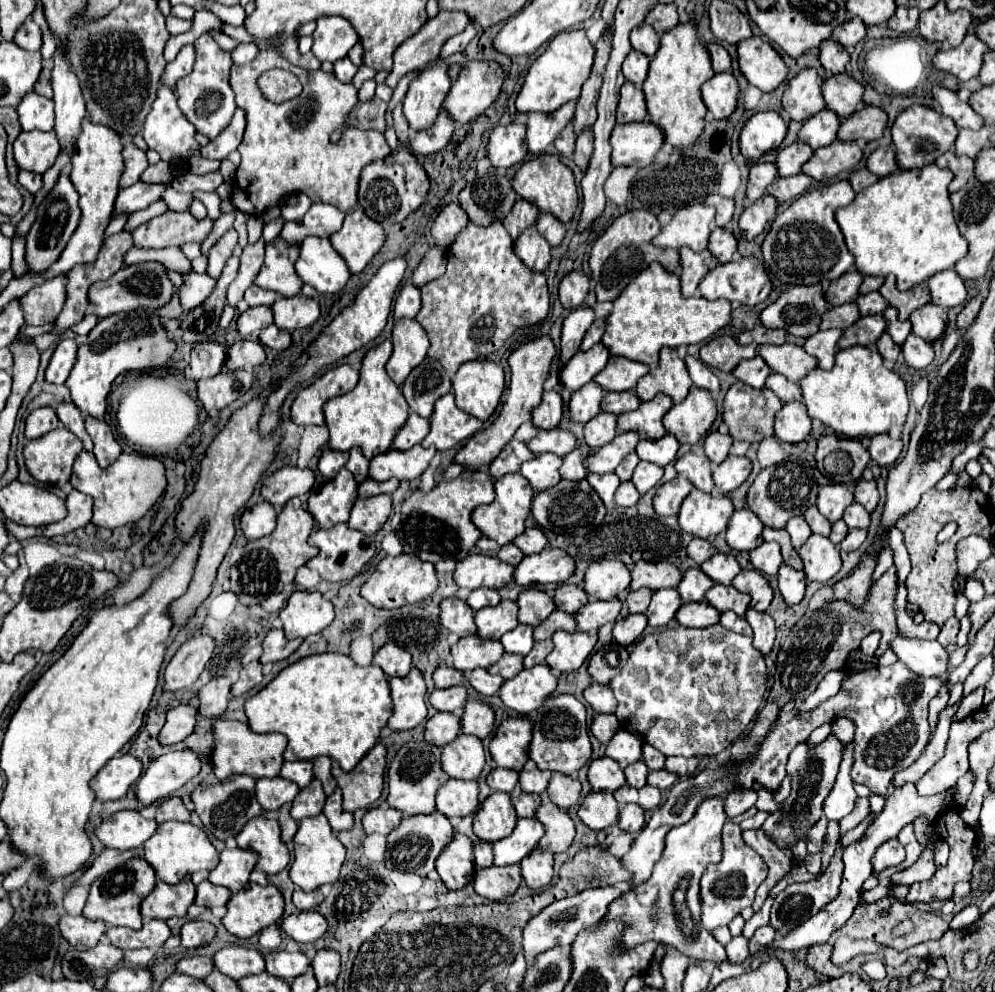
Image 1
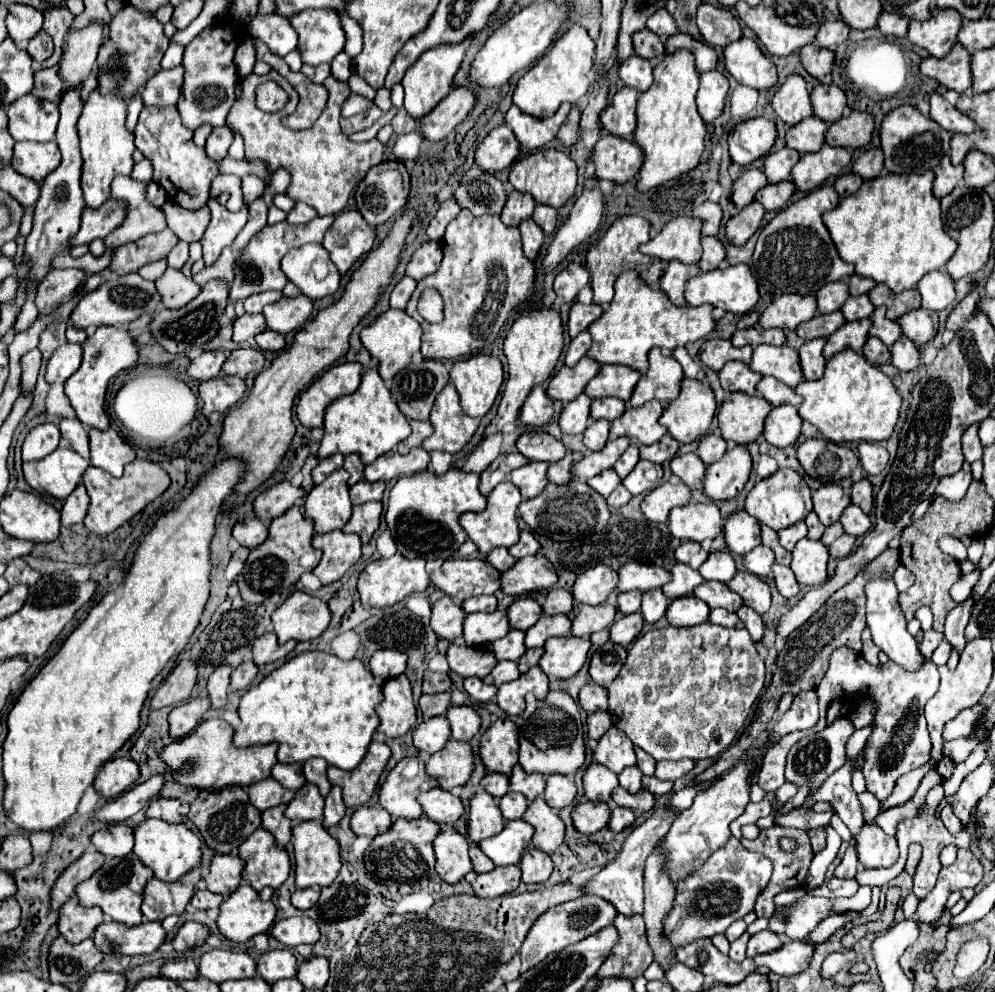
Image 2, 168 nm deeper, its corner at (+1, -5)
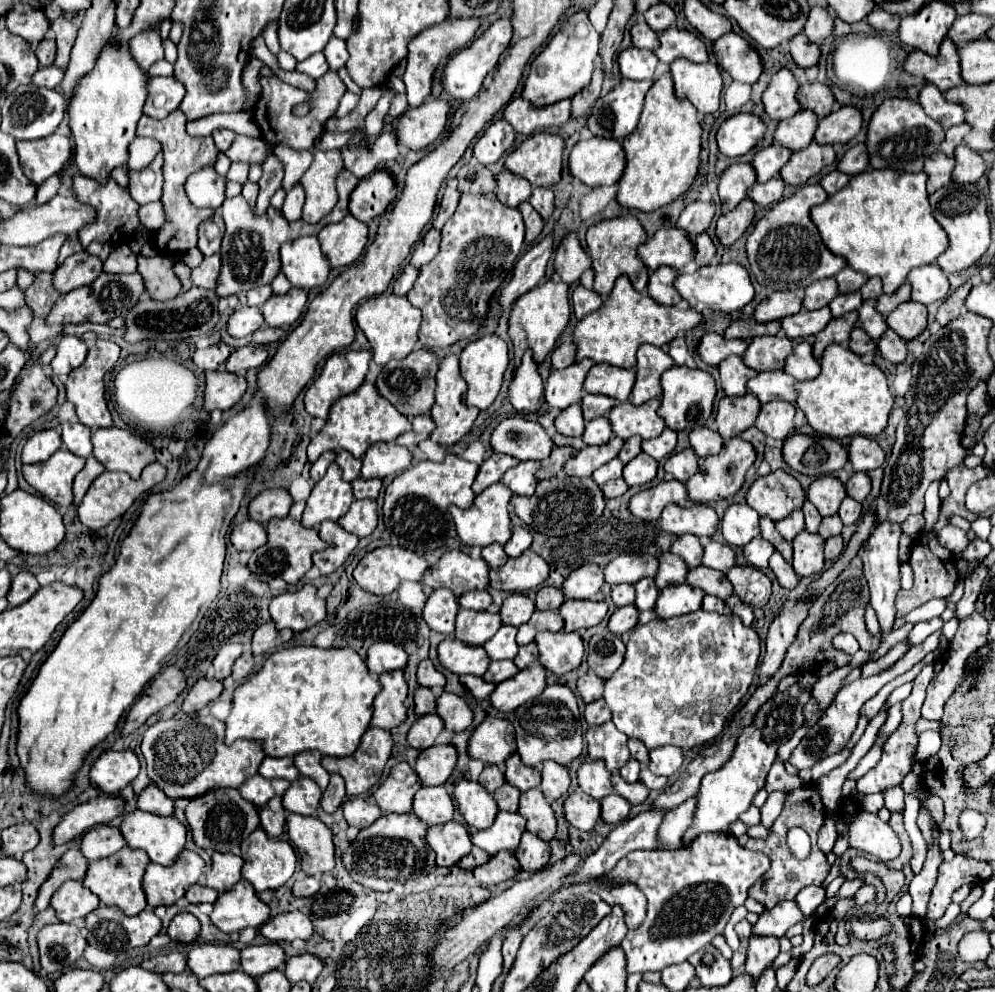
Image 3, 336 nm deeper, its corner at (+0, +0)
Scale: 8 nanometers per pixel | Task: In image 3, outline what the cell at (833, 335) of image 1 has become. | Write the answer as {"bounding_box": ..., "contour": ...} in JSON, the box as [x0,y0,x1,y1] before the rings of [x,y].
{"bounding_box":[786,339,820,381],"contour":[[[802,339],[792,355],[786,359],[786,373],[790,373],[796,381],[808,381],[820,375],[820,361],[812,355],[812,341]]]}

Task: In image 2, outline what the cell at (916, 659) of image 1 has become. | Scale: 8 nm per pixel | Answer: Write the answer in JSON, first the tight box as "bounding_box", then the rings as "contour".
{"bounding_box":[865,576,925,672],"contour":[[[873,576],[865,584],[865,594],[867,594],[867,626],[871,628],[873,642],[889,656],[889,660],[901,664],[903,668],[909,668],[911,672],[915,672],[915,668],[921,668],[925,658],[921,656],[917,642],[905,628],[907,622],[903,618],[899,602],[897,602],[899,590],[895,586],[895,580],[891,576]]]}

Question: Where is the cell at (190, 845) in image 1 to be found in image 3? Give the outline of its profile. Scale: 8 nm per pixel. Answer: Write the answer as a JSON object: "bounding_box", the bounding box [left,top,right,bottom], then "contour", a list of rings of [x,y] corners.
{"bounding_box":[122,809,188,865],"contour":[[[136,809],[122,823],[122,835],[134,849],[142,849],[154,863],[170,865],[186,845],[188,829],[176,817],[160,817]]]}

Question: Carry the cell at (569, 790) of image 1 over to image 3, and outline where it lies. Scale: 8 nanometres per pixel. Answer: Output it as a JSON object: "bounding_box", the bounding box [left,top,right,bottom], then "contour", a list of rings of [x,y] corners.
{"bounding_box":[540,761,570,801],"contour":[[[546,761],[542,767],[542,785],[540,785],[540,791],[544,793],[544,797],[548,801],[554,801],[554,799],[566,795],[568,787],[570,787],[568,769],[554,761]]]}

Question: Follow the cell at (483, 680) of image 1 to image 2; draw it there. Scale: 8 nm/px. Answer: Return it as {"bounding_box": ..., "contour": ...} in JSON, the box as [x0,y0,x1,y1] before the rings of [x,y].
{"bounding_box":[463,676,497,702],"contour":[[[475,676],[465,678],[463,680],[463,686],[465,686],[465,692],[471,698],[479,700],[479,702],[491,702],[495,698],[495,694],[497,694],[497,688],[495,686],[487,686],[487,684],[481,682],[481,678],[475,678]]]}

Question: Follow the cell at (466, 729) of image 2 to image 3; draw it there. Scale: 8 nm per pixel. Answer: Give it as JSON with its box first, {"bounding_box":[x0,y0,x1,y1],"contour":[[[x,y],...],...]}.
{"bounding_box":[436,693,474,733],"contour":[[[442,693],[442,697],[436,703],[436,711],[444,719],[446,729],[454,733],[468,729],[474,721],[474,713],[468,707],[468,703],[454,693]]]}

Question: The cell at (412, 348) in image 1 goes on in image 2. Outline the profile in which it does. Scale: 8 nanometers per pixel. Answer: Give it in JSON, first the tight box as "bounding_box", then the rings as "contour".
{"bounding_box":[359,308,421,382],"contour":[[[389,308],[385,314],[377,316],[369,326],[365,326],[359,334],[363,346],[369,350],[369,354],[373,358],[379,360],[379,376],[389,382],[401,368],[405,368],[411,358],[413,352],[419,352],[421,348],[421,326],[417,320],[413,320],[405,310],[393,310]]]}

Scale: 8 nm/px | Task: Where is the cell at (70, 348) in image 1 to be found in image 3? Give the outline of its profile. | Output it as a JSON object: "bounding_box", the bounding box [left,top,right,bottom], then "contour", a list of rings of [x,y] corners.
{"bounding_box":[52,337,86,377],"contour":[[[64,337],[56,347],[56,357],[52,359],[52,371],[58,377],[68,377],[68,373],[82,365],[86,359],[86,343],[78,337]]]}

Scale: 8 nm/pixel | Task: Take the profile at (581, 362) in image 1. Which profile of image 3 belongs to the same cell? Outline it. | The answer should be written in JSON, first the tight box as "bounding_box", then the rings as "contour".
{"bounding_box":[544,359,592,409],"contour":[[[582,359],[566,369],[552,371],[544,387],[546,403],[554,409],[566,409],[572,403],[582,401],[582,383],[592,365],[592,359]]]}

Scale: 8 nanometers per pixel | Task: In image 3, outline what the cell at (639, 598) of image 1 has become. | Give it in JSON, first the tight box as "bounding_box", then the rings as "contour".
{"bounding_box":[612,585,634,607],"contour":[[[614,585],[612,587],[612,601],[616,607],[632,605],[634,603],[634,587],[632,585]]]}

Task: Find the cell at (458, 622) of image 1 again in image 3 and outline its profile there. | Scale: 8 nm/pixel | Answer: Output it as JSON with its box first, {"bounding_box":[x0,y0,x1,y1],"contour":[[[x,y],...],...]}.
{"bounding_box":[424,589,458,635],"contour":[[[436,589],[426,601],[424,607],[424,621],[432,631],[452,635],[456,627],[456,615],[458,615],[458,599],[452,591],[446,589]]]}

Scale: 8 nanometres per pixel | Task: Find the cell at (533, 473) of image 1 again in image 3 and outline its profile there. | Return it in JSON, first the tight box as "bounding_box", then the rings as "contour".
{"bounding_box":[502,461,540,495],"contour":[[[520,461],[514,469],[506,471],[502,483],[506,483],[514,495],[534,495],[538,479],[536,471],[540,469],[540,461]]]}

